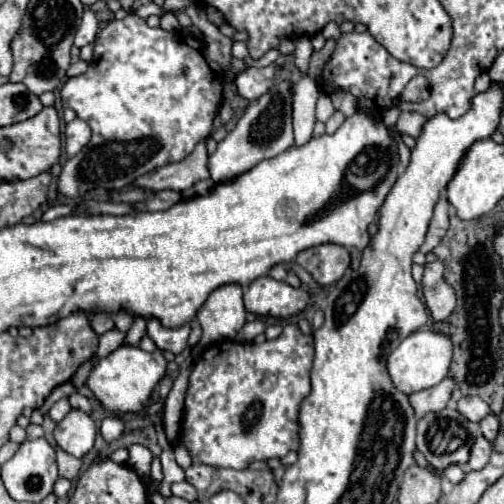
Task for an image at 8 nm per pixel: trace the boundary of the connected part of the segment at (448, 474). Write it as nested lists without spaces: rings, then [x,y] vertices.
[[[448,466],[446,470],[436,470],[436,468],[434,468],[434,474],[436,474],[438,478],[442,478],[442,480],[448,480],[448,482],[456,484],[456,482],[462,480],[464,470],[462,470],[460,466]]]

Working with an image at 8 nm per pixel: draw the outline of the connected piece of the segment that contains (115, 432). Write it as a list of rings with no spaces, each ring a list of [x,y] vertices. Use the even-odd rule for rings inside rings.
[[[116,416],[106,418],[106,420],[102,422],[102,426],[100,426],[100,434],[104,436],[104,440],[106,440],[106,442],[116,440],[122,432],[124,432],[124,424],[122,424],[122,420],[120,420],[120,418],[116,418]]]

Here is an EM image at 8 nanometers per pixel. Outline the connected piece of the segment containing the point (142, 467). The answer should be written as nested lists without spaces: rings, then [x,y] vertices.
[[[132,444],[130,448],[130,460],[128,464],[140,474],[140,476],[146,476],[150,472],[150,462],[152,462],[152,452],[140,444]]]

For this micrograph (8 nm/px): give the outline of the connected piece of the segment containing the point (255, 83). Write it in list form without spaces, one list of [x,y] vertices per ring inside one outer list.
[[[264,66],[264,68],[246,68],[236,76],[236,88],[238,94],[244,96],[246,100],[256,100],[262,94],[268,92],[268,88],[274,82],[274,66]]]

